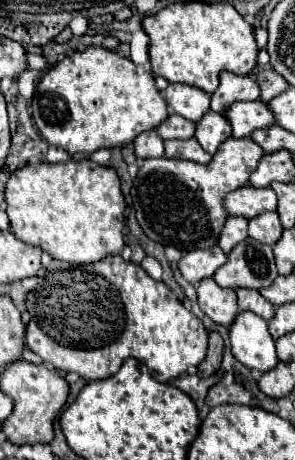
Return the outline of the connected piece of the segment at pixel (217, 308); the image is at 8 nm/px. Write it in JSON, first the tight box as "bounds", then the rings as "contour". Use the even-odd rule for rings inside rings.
{"bounds":[197,279,237,327],"contour":[[[203,279],[197,287],[197,299],[199,307],[205,315],[209,315],[215,323],[229,327],[237,313],[237,295],[233,289],[223,289],[215,283],[215,279]]]}

